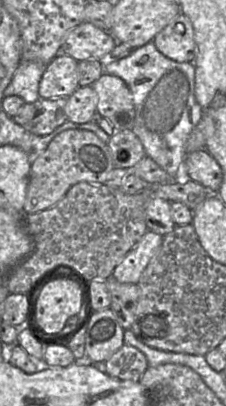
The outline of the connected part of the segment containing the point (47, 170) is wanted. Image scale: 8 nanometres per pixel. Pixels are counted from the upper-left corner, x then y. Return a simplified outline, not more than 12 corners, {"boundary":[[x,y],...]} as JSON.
{"boundary":[[66,129],[32,161],[23,212],[113,168],[93,132]]}

